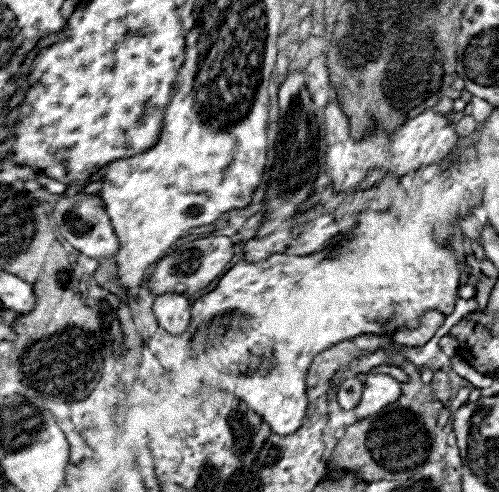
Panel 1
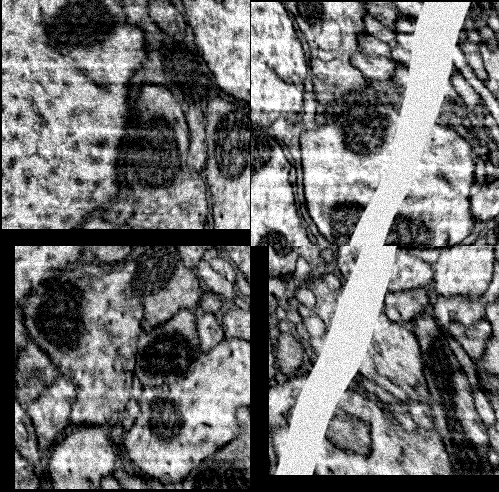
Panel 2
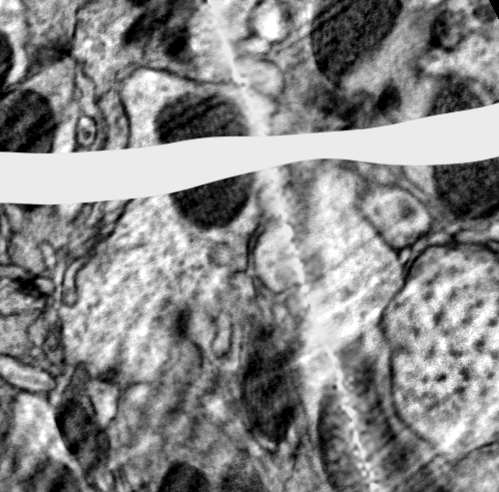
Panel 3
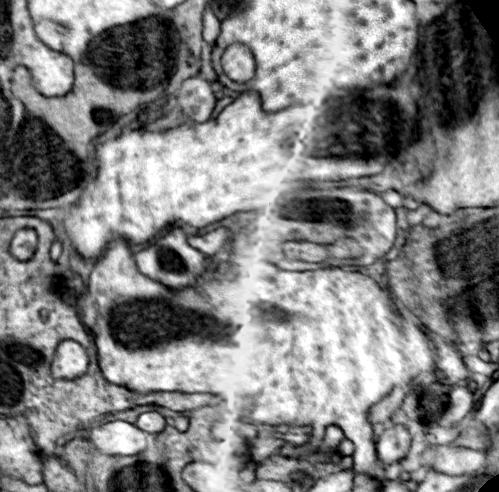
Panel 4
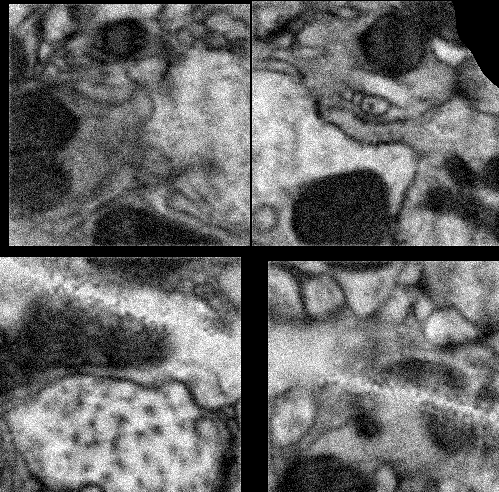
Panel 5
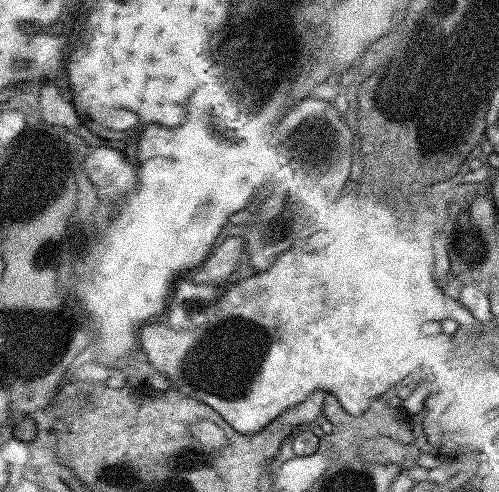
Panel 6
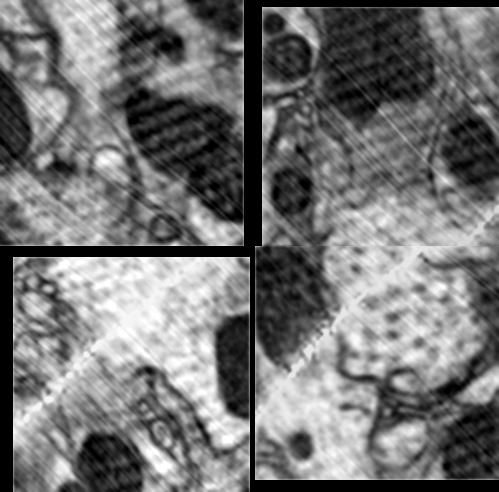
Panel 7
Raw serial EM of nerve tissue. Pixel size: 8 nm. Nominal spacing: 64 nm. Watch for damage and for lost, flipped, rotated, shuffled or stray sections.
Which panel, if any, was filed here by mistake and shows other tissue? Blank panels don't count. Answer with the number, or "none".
2

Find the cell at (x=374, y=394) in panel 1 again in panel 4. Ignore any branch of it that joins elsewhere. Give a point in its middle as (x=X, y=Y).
(x=114, y=438)

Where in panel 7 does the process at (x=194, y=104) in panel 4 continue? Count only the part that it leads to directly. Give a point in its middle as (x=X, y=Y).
(x=398, y=440)

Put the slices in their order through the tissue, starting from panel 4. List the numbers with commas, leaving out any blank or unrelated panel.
4, 6, 7, 5, 3, 1

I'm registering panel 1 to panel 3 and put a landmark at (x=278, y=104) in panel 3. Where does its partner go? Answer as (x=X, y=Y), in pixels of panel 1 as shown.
(x=148, y=345)

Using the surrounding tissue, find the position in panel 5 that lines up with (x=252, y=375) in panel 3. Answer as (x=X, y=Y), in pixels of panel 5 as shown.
(x=154, y=226)

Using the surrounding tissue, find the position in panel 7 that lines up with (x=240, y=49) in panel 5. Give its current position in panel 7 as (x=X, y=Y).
(x=62, y=309)

